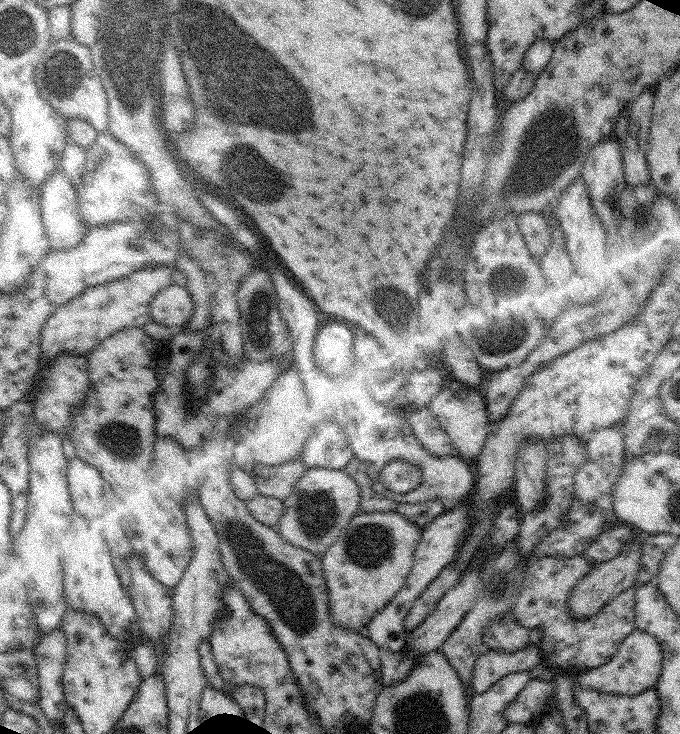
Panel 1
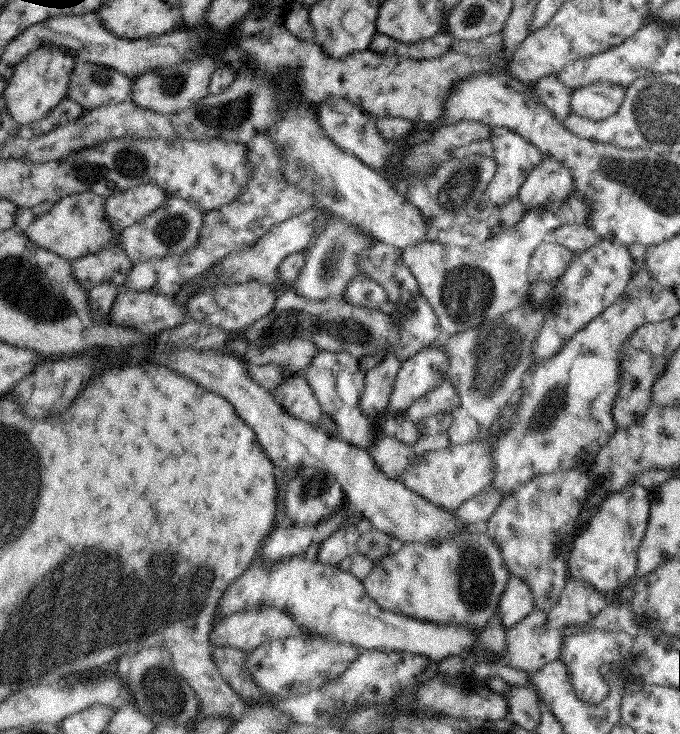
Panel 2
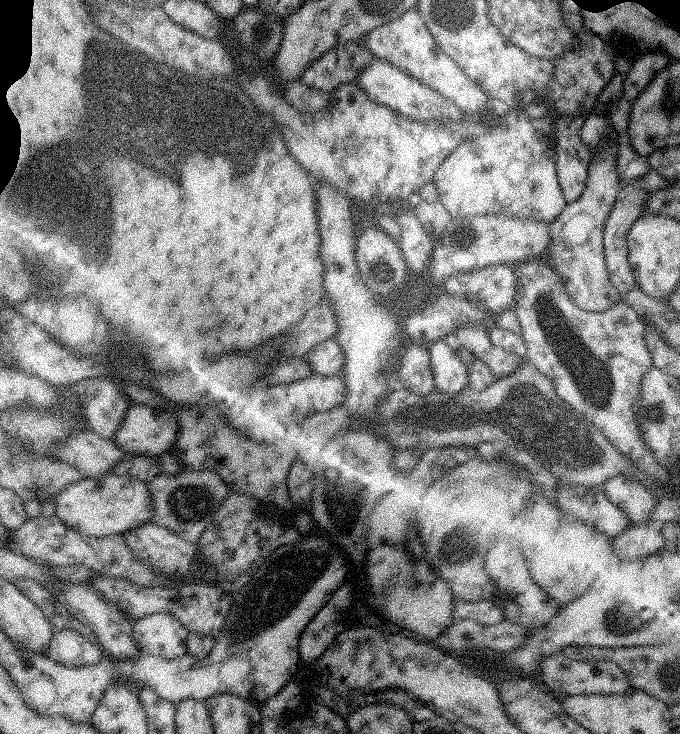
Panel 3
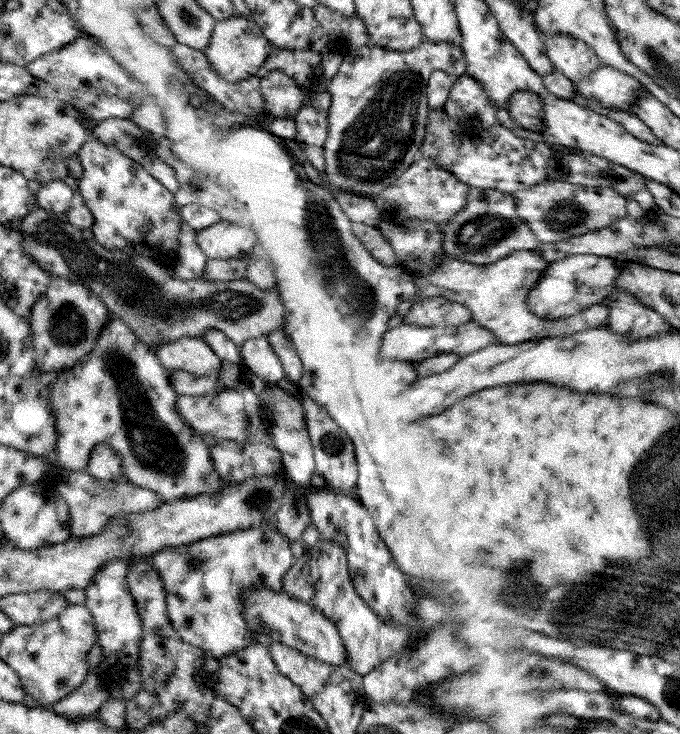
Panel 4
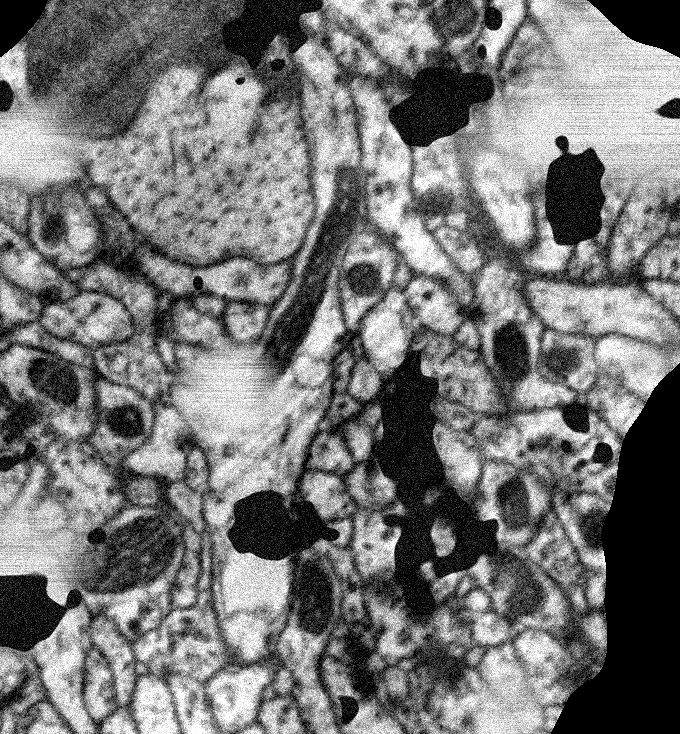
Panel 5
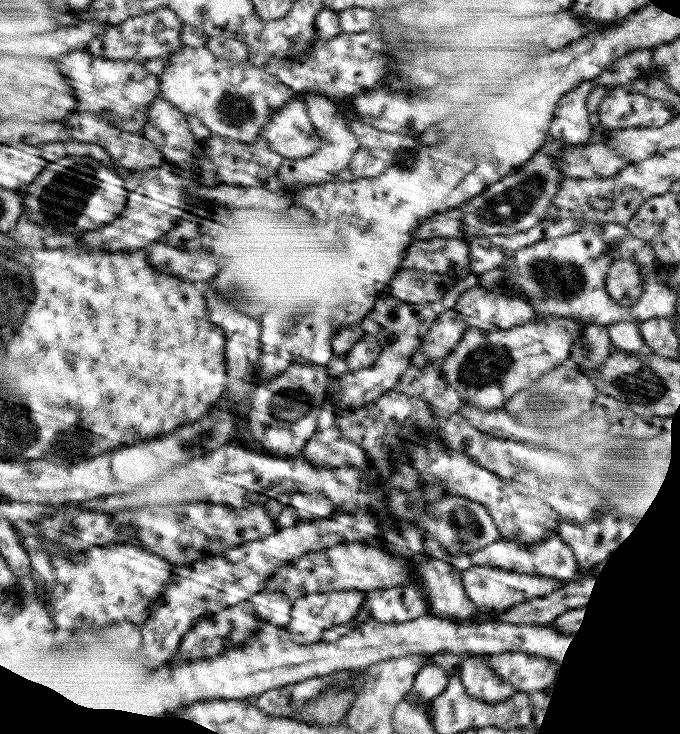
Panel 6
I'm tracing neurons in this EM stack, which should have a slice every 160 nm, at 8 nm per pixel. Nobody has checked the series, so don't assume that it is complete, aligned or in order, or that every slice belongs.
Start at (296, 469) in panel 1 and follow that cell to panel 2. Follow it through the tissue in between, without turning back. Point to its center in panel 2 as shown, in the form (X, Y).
(444, 401)

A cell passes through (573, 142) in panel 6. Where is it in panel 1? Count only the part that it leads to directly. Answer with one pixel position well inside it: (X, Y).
(679, 577)

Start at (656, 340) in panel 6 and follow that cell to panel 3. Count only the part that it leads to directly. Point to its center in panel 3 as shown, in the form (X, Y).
(636, 541)

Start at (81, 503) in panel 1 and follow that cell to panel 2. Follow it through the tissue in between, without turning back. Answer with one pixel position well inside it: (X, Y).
(518, 604)

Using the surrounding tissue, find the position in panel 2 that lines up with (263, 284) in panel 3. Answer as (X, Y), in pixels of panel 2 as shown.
(211, 465)

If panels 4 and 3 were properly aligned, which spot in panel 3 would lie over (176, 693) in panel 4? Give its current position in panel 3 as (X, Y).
(576, 69)

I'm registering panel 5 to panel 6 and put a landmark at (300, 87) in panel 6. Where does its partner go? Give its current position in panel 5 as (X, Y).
(103, 462)

